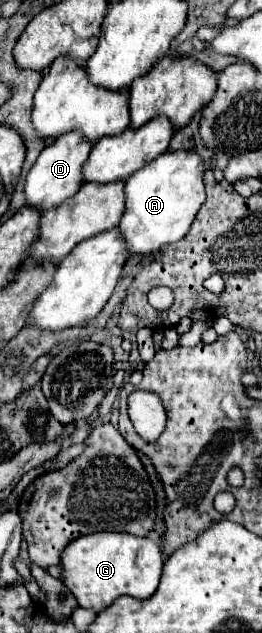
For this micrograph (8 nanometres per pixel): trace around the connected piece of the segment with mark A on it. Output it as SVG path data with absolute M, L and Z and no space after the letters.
M165 151L125 181L125 213L121 217L121 233L131 255L147 255L159 251L165 243L183 239L205 203L205 161L195 151Z

